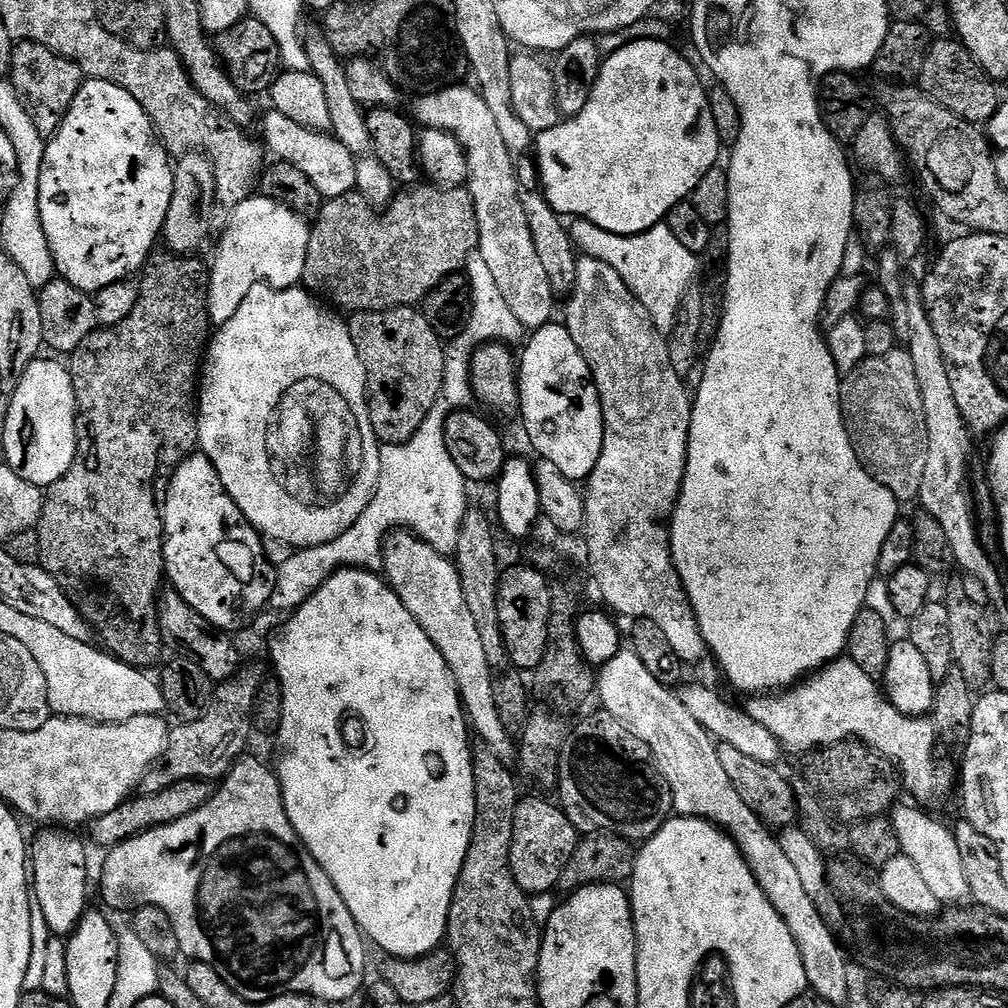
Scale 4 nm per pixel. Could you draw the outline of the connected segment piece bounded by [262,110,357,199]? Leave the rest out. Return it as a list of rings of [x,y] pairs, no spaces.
[[[275,110],[269,111],[269,116],[264,120],[263,143],[267,151],[272,152],[277,161],[298,166],[304,174],[314,183],[318,192],[325,199],[341,197],[342,194],[355,189],[357,182],[357,157],[350,154],[341,146],[328,148],[329,137],[322,132],[315,132],[306,126],[298,126],[298,122],[290,122],[282,113]]]

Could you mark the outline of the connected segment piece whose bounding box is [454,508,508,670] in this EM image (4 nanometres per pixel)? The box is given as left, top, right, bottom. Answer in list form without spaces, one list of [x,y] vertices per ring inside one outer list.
[[[476,508],[464,512],[462,534],[458,534],[454,563],[462,582],[462,594],[466,594],[466,606],[470,606],[470,614],[478,626],[478,635],[482,637],[486,662],[490,662],[493,670],[503,669],[508,664],[508,651],[502,638],[502,626],[498,622],[498,586],[502,563],[496,553],[496,536],[492,533],[492,524],[486,513]]]

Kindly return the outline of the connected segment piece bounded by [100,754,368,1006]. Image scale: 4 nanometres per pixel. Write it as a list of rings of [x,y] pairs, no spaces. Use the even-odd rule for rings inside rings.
[[[245,754],[237,760],[232,771],[223,777],[222,783],[213,791],[212,796],[194,814],[186,814],[186,818],[178,818],[178,822],[170,822],[166,826],[158,826],[154,830],[146,830],[134,838],[119,844],[117,848],[111,849],[104,860],[104,873],[100,876],[100,896],[112,908],[145,908],[154,906],[166,910],[170,922],[174,922],[174,934],[178,934],[178,946],[180,956],[197,964],[214,966],[226,982],[244,1000],[249,1000],[260,1005],[267,1000],[273,1000],[279,996],[299,994],[307,996],[313,1001],[319,1000],[348,1000],[356,991],[363,989],[366,984],[364,980],[364,967],[368,964],[368,956],[364,953],[366,937],[356,925],[356,920],[350,914],[346,902],[342,902],[342,894],[334,886],[334,882],[322,870],[322,866],[310,854],[310,850],[300,841],[299,834],[294,830],[290,818],[286,814],[286,806],[280,789],[280,778],[275,771],[272,772],[256,756]],[[208,872],[208,900],[204,900],[204,928],[200,928],[200,920],[196,920],[196,884],[200,884],[200,876]]]

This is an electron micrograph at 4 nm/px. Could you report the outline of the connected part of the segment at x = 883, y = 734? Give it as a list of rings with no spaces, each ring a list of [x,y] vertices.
[[[847,658],[834,660],[779,694],[760,694],[749,700],[752,701],[746,704],[746,711],[750,718],[762,722],[778,738],[781,749],[807,754],[849,738],[861,740],[892,761],[907,795],[909,792],[913,801],[924,806],[946,795],[952,780],[954,784],[953,772],[936,761],[935,723],[898,711],[884,695],[881,685],[865,674],[858,662]]]

